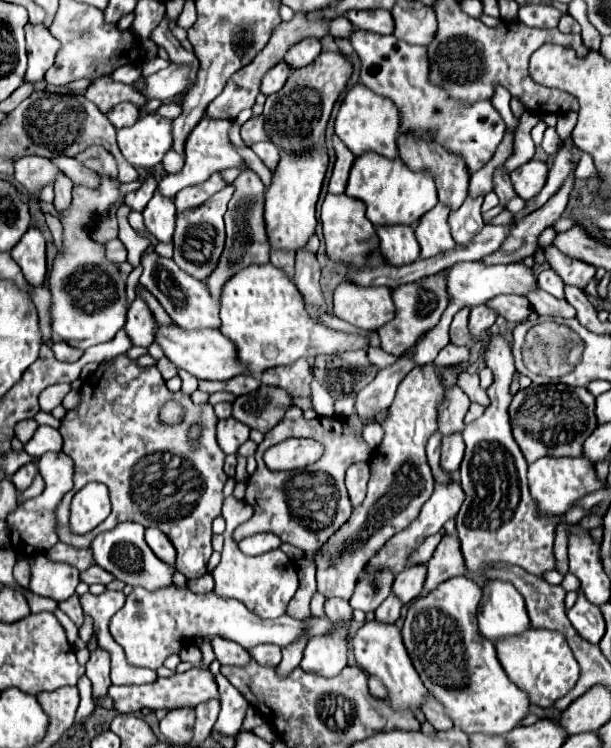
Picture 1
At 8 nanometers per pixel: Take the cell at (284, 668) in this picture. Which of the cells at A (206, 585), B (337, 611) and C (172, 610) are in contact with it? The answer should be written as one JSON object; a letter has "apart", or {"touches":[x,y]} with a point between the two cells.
{"A":"apart","B":"apart","C":{"touches":[295,642]}}

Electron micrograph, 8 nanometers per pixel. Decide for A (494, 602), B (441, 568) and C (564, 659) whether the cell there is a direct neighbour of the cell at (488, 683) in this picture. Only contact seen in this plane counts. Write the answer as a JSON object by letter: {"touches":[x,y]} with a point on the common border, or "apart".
{"A":{"touches":[476,620]},"B":{"touches":[438,585]},"C":{"touches":[508,677]}}

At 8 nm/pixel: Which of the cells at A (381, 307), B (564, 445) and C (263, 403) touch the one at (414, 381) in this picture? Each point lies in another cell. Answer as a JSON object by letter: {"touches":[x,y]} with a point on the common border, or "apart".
{"A":"apart","B":"apart","C":"apart"}

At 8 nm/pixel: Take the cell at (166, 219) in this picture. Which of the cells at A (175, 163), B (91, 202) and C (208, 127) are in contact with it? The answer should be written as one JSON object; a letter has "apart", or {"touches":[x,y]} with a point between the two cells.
{"A":"apart","B":"apart","C":{"touches":[164,194]}}

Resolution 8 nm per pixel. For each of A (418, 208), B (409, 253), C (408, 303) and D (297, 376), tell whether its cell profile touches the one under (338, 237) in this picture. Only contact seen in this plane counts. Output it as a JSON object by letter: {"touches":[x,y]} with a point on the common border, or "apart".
{"A":{"touches":[365,207]},"B":{"touches":[377,237]},"C":"apart","D":"apart"}

